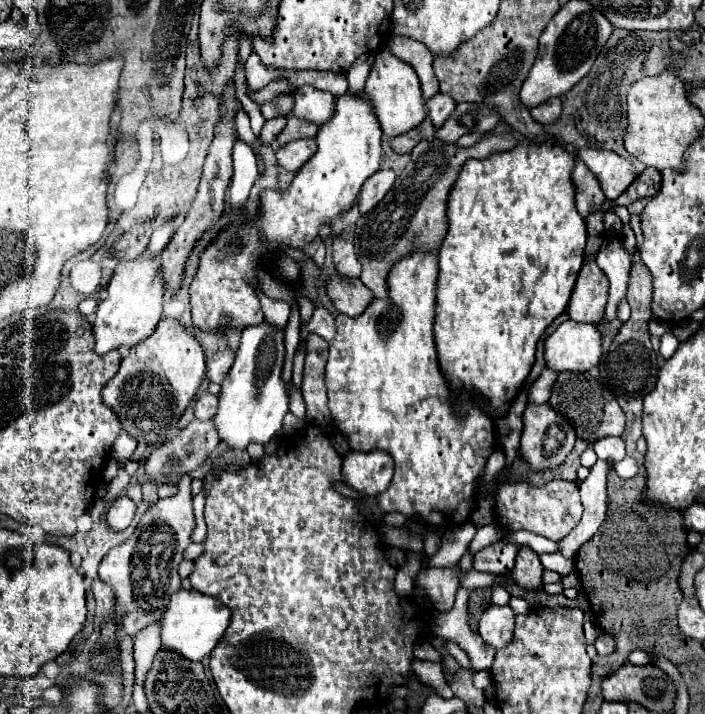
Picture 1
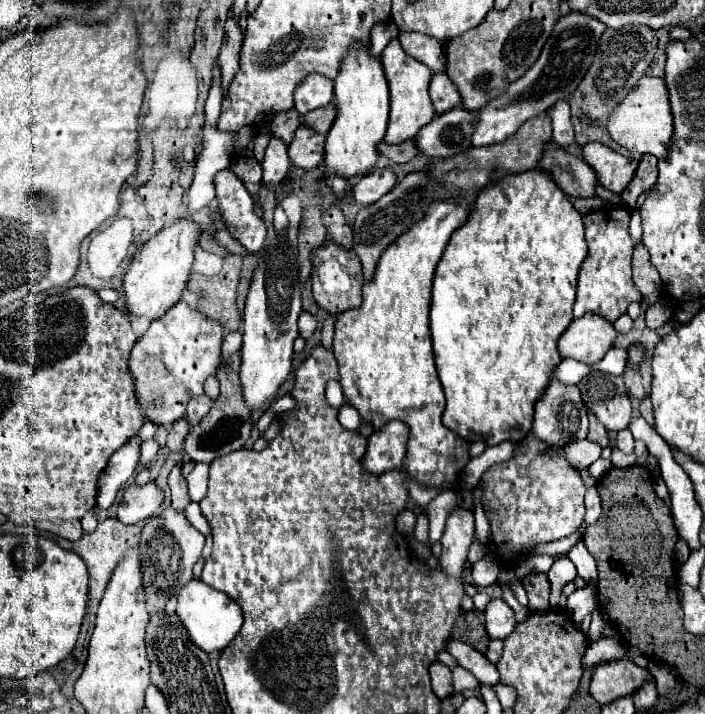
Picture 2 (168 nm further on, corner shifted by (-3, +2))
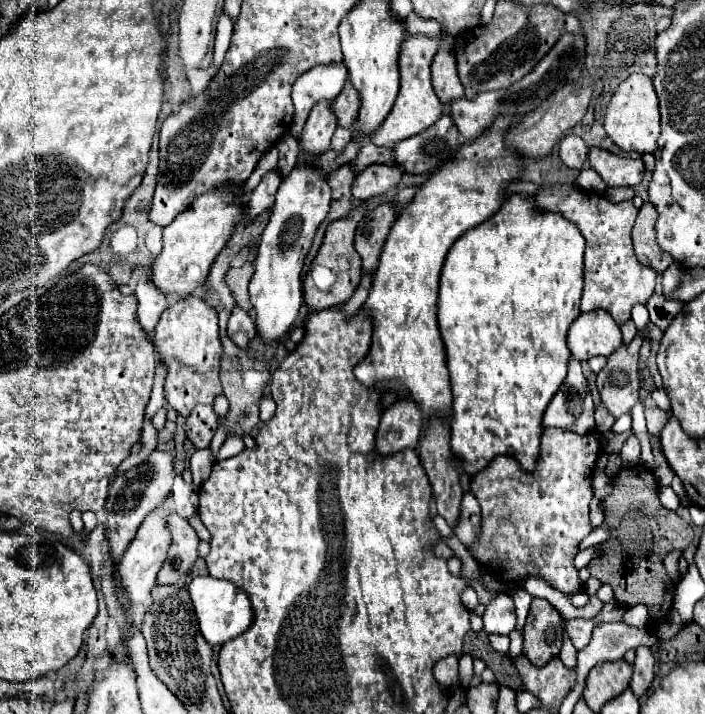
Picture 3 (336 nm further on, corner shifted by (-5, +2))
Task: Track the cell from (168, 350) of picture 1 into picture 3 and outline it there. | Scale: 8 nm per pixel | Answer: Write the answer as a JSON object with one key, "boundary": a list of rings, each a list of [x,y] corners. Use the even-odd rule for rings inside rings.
{"boundary":[[[191,294],[185,300],[175,302],[161,314],[155,328],[155,352],[161,354],[169,368],[165,380],[165,398],[169,406],[181,416],[187,416],[197,404],[213,404],[213,400],[223,392],[219,382],[219,364],[223,356],[223,346],[219,338],[219,322],[215,308],[207,306],[203,298]]]}

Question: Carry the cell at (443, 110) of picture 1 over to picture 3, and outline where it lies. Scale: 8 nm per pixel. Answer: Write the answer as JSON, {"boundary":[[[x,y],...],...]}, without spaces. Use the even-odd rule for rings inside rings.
{"boundary":[[[445,36],[431,64],[431,80],[437,98],[441,104],[449,104],[451,100],[463,98],[463,86],[457,76],[457,60],[453,50],[453,36]]]}

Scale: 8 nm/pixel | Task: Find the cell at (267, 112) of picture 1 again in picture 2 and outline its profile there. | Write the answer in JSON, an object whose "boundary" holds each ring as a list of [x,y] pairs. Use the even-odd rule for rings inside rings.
{"boundary":[[[291,108],[291,110],[279,112],[273,116],[271,132],[275,136],[279,136],[281,140],[285,140],[285,144],[289,144],[293,138],[293,132],[299,128],[299,124],[301,124],[301,114],[295,108]]]}

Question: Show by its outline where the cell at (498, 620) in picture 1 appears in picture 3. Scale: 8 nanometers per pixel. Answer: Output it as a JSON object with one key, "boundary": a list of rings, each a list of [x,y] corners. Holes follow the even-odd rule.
{"boundary":[[[505,592],[497,594],[485,608],[483,614],[485,630],[491,634],[509,634],[515,628],[515,606],[513,598]]]}

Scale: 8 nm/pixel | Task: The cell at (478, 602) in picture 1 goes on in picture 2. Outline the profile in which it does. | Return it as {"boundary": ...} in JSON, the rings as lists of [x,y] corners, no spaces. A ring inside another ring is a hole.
{"boundary":[[[469,610],[469,612],[461,612],[461,616],[457,618],[451,636],[455,640],[461,640],[465,644],[471,644],[475,650],[485,654],[485,648],[489,644],[489,636],[485,632],[485,624],[483,624],[483,612],[479,610]]]}

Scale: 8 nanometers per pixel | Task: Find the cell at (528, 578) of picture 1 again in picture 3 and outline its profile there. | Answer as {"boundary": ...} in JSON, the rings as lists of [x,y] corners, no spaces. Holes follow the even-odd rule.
{"boundary":[[[533,598],[527,624],[523,628],[523,654],[541,668],[559,656],[563,644],[563,620],[559,612],[543,598]]]}

